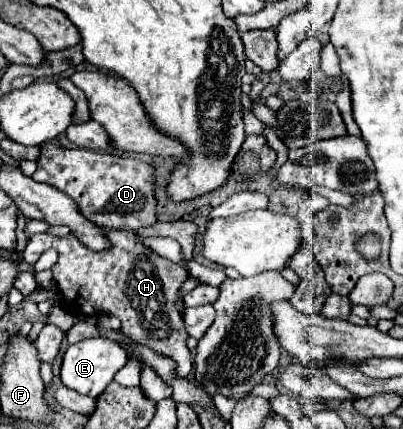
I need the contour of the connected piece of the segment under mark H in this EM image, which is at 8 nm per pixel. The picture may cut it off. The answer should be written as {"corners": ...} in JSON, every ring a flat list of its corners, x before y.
{"corners":[[156,222,154,226,142,228,138,232,126,230,104,230,112,240,110,252,92,252,80,244,74,236,48,236,34,234,22,254,22,260,34,264,40,254,48,248,58,250,58,262,52,266,54,280,66,302,74,304,82,296,82,310,86,316,94,314,114,314,122,320,122,332,136,344,148,346,152,352,168,356,178,362,176,376,186,378,192,370,190,350,186,346,186,330,182,316,176,310,176,296,182,282,188,278,188,270,180,264,160,258,142,244,146,236,172,236,180,242,186,260,192,260,194,236,198,232,192,222]]}

